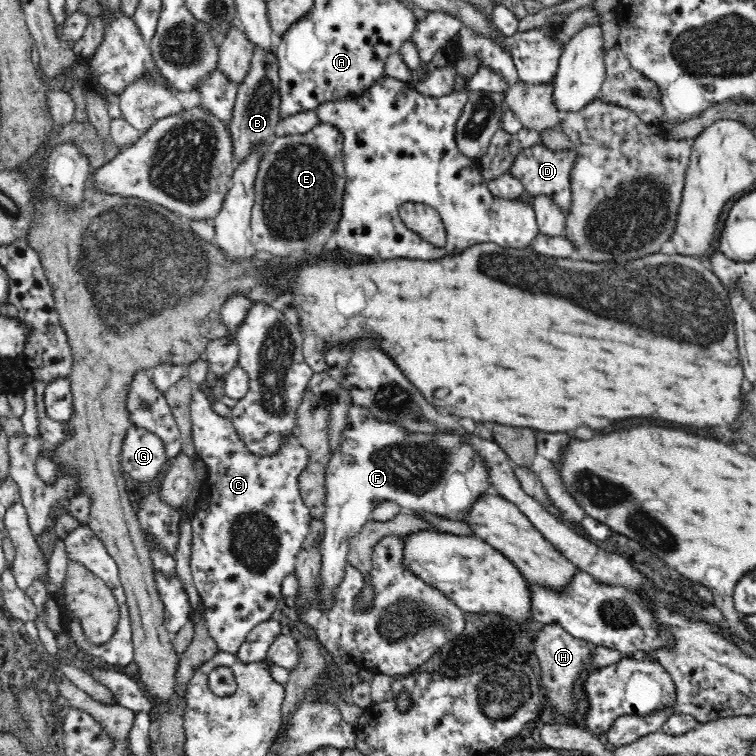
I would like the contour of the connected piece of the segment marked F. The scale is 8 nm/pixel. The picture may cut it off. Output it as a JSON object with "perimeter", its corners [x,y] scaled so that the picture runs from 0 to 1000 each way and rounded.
{"perimeter":[[[463,534],[458,548],[458,563],[452,569],[450,590],[439,598],[429,627],[429,648],[431,649],[431,675],[426,685],[427,709],[422,722],[426,730],[426,751],[422,761],[426,792],[434,795],[437,786],[450,774],[456,762],[456,750],[462,746],[460,730],[463,714],[478,702],[483,690],[491,687],[491,680],[500,667],[519,663],[529,668],[533,677],[558,681],[577,681],[593,688],[614,689],[624,668],[638,655],[661,655],[649,639],[647,616],[620,585],[627,571],[542,571],[522,558],[505,558],[475,534]]]}

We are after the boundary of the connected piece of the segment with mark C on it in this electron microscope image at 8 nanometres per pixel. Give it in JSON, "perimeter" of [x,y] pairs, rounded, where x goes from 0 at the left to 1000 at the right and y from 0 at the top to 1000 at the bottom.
{"perimeter":[[[267,513],[257,516],[254,519],[254,526],[251,526],[251,563],[254,586],[257,586],[257,597],[265,608],[269,610],[274,619],[274,630],[270,634],[272,643],[267,643],[267,659],[278,659],[272,664],[262,664],[262,672],[258,684],[255,685],[254,694],[254,731],[251,735],[251,753],[254,766],[259,780],[263,783],[263,791],[266,792],[269,817],[272,821],[272,832],[275,832],[275,840],[283,845],[283,849],[288,853],[288,860],[313,865],[317,853],[325,847],[328,837],[344,824],[352,820],[357,820],[360,812],[365,808],[368,796],[373,791],[373,771],[378,762],[390,758],[390,743],[397,729],[401,725],[401,717],[407,710],[410,704],[410,673],[402,667],[399,656],[397,656],[397,648],[394,646],[394,632],[397,624],[407,616],[407,595],[405,595],[397,583],[390,578],[386,571],[376,574],[370,579],[370,593],[365,601],[354,601],[354,603],[347,603],[345,601],[336,601],[328,595],[328,591],[320,585],[313,569],[307,561],[306,552],[295,552],[286,549],[283,541],[280,541],[280,532],[272,525],[272,520],[267,517]]]}

